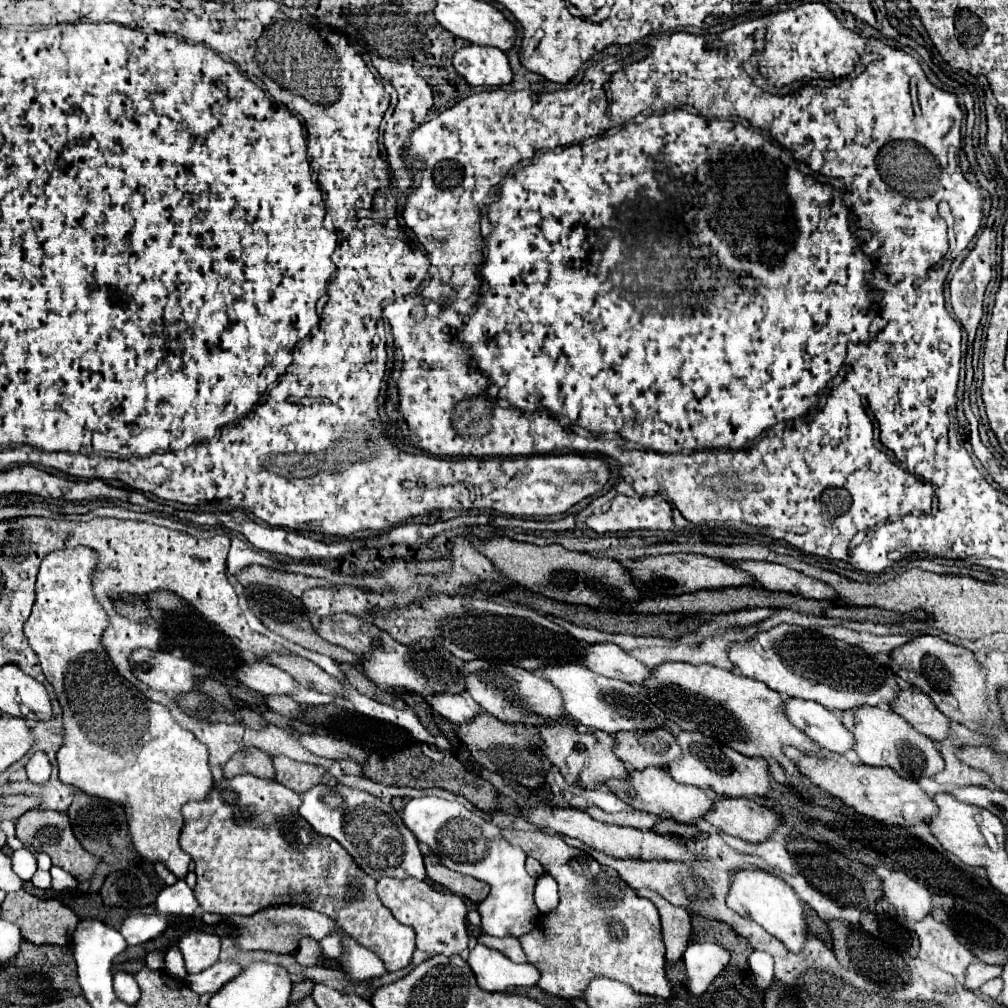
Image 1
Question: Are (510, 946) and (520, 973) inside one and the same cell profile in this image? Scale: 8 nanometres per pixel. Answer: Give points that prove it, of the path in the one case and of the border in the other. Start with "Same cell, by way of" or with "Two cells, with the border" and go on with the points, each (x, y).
Two cells, with the border (479, 944), (499, 950), (504, 956), (510, 958), (512, 962), (528, 963)

